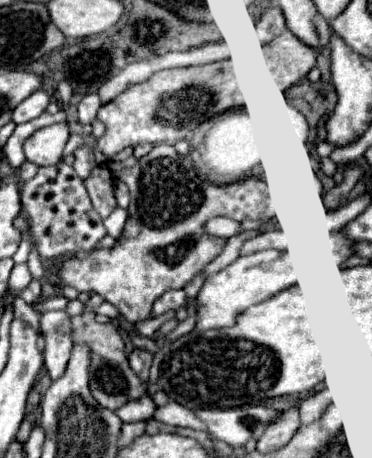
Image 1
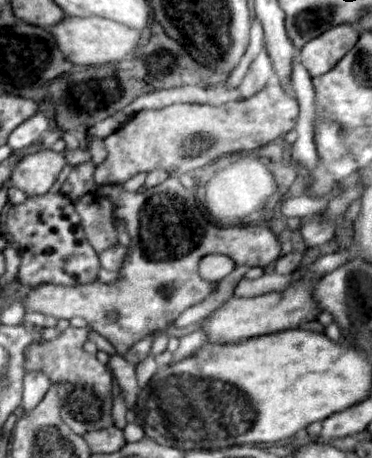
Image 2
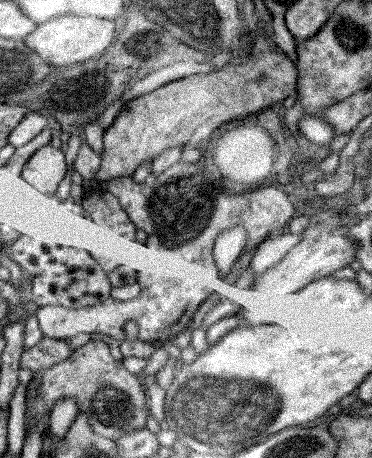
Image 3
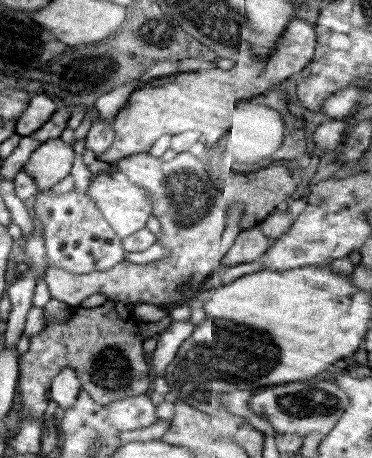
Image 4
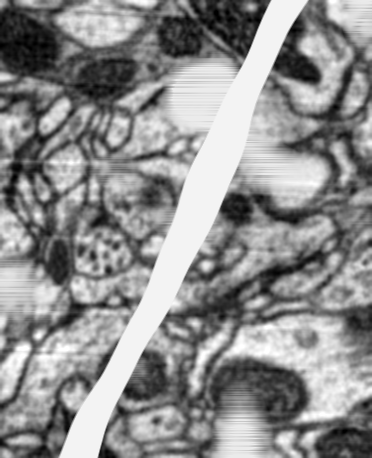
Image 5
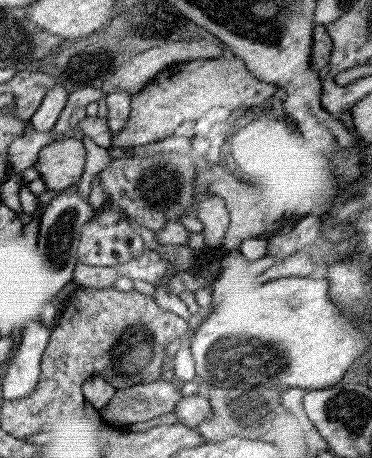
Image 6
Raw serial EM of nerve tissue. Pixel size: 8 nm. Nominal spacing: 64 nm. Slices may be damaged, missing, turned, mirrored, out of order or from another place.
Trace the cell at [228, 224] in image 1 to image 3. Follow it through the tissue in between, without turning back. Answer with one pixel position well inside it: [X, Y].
[228, 247]

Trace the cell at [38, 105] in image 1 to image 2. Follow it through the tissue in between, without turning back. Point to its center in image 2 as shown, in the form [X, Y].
[32, 131]

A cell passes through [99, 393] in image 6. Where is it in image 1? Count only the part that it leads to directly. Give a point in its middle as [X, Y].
[55, 326]

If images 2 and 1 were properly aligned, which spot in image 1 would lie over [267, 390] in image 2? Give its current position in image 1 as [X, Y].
[281, 345]

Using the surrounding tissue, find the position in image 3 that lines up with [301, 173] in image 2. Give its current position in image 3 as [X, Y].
[303, 136]

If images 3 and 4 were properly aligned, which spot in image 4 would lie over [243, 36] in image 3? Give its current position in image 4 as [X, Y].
[261, 6]

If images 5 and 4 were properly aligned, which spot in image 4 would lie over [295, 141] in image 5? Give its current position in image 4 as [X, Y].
[246, 98]

